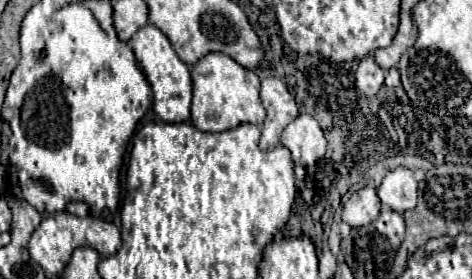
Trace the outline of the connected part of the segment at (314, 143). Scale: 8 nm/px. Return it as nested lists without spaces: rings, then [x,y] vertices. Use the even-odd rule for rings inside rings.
[[[300,114],[284,128],[282,144],[290,150],[294,164],[304,170],[322,160],[326,154],[324,132],[310,114]]]

